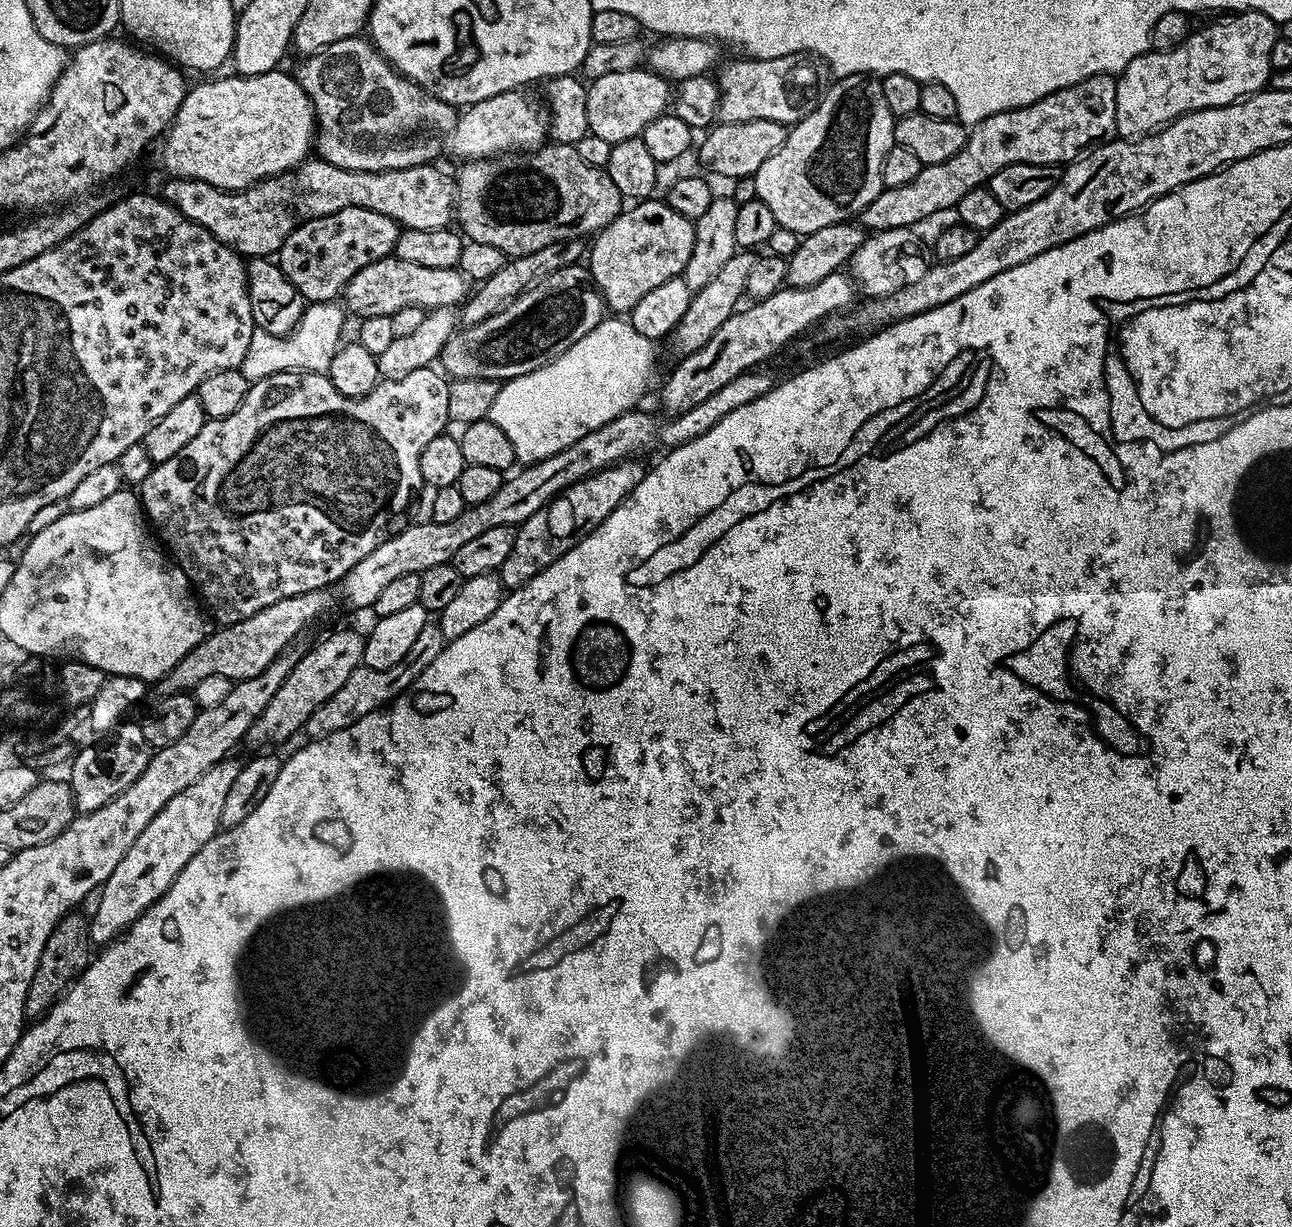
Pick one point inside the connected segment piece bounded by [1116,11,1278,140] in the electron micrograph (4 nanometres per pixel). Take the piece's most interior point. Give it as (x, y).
(1217, 65)

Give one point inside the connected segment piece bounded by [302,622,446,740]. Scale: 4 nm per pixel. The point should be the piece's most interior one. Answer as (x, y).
(367, 690)

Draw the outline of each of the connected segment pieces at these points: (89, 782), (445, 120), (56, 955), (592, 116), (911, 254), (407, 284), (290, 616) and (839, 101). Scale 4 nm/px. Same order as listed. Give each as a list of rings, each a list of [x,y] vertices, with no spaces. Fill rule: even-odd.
[[[136,722],[121,724],[115,732],[105,735],[101,740],[104,740],[101,744],[80,748],[70,764],[72,798],[81,813],[98,810],[98,806],[106,806],[106,802],[122,794],[122,790],[130,787],[146,770],[154,751],[146,742],[146,734],[142,734],[139,723]]]
[[[363,35],[342,38],[320,52],[305,55],[300,61],[300,69],[295,69],[294,75],[302,90],[306,90],[316,112],[315,155],[342,170],[385,172],[435,161],[456,126],[458,112],[453,105],[434,98],[425,88],[405,78],[378,51],[371,39]]]
[[[72,910],[68,915],[61,916],[54,930],[50,930],[50,938],[46,938],[46,946],[42,946],[42,958],[38,958],[38,970],[34,970],[30,990],[26,990],[25,1017],[47,1016],[56,1001],[68,991],[68,987],[84,973],[90,959],[89,923],[89,917]]]
[[[641,66],[634,70],[622,70],[622,74],[606,74],[606,78],[598,78],[587,85],[588,97],[586,98],[586,118],[588,130],[591,135],[606,138],[612,145],[640,136],[654,118],[665,115],[670,108],[670,84],[658,74],[648,71]]]
[[[899,228],[865,235],[862,246],[854,250],[852,259],[846,265],[857,289],[865,297],[894,294],[894,290],[902,290],[902,286],[922,278],[930,267],[930,260],[924,257],[924,248],[914,233],[912,228]]]
[[[395,254],[370,262],[350,278],[342,293],[342,304],[356,318],[365,316],[392,316],[403,308],[451,308],[464,303],[470,292],[470,281],[459,267],[433,270],[430,266],[417,266],[402,262]]]
[[[319,588],[310,590],[306,594],[298,594],[294,598],[282,598],[278,602],[274,602],[274,606],[266,606],[266,610],[258,610],[258,614],[254,614],[242,622],[217,627],[215,629],[217,632],[209,631],[204,640],[198,642],[198,646],[194,646],[194,650],[190,650],[190,654],[186,654],[186,658],[182,658],[182,662],[178,662],[178,666],[174,666],[161,680],[155,681],[155,695],[157,697],[169,696],[195,689],[196,684],[202,682],[202,678],[211,678],[213,674],[222,674],[222,678],[230,678],[233,682],[262,674],[262,670],[266,670],[266,666],[270,666],[270,662],[277,660],[283,652],[289,651],[295,645],[292,643],[331,606],[332,600],[327,596],[328,594],[325,589]]]
[[[875,75],[839,77],[825,91],[814,111],[789,127],[782,150],[774,150],[774,154],[762,162],[755,175],[758,198],[770,206],[770,214],[774,214],[779,227],[801,237],[822,230],[822,226],[843,224],[859,217],[864,207],[885,189],[882,158],[892,149],[895,129],[896,120],[890,114],[890,106],[886,106],[886,98],[882,98],[882,86]]]

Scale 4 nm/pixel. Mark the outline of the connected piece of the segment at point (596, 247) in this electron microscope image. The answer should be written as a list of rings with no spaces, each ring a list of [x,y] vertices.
[[[649,198],[628,206],[632,208],[625,207],[614,218],[614,222],[607,224],[601,232],[595,233],[591,241],[593,244],[592,248],[590,244],[590,251],[586,256],[586,267],[591,272],[592,282],[603,296],[605,309],[609,313],[631,313],[632,308],[638,306],[638,301],[649,290],[662,286],[662,282],[670,282],[670,278],[685,275],[696,241],[695,223],[678,214],[663,199],[656,199]]]

